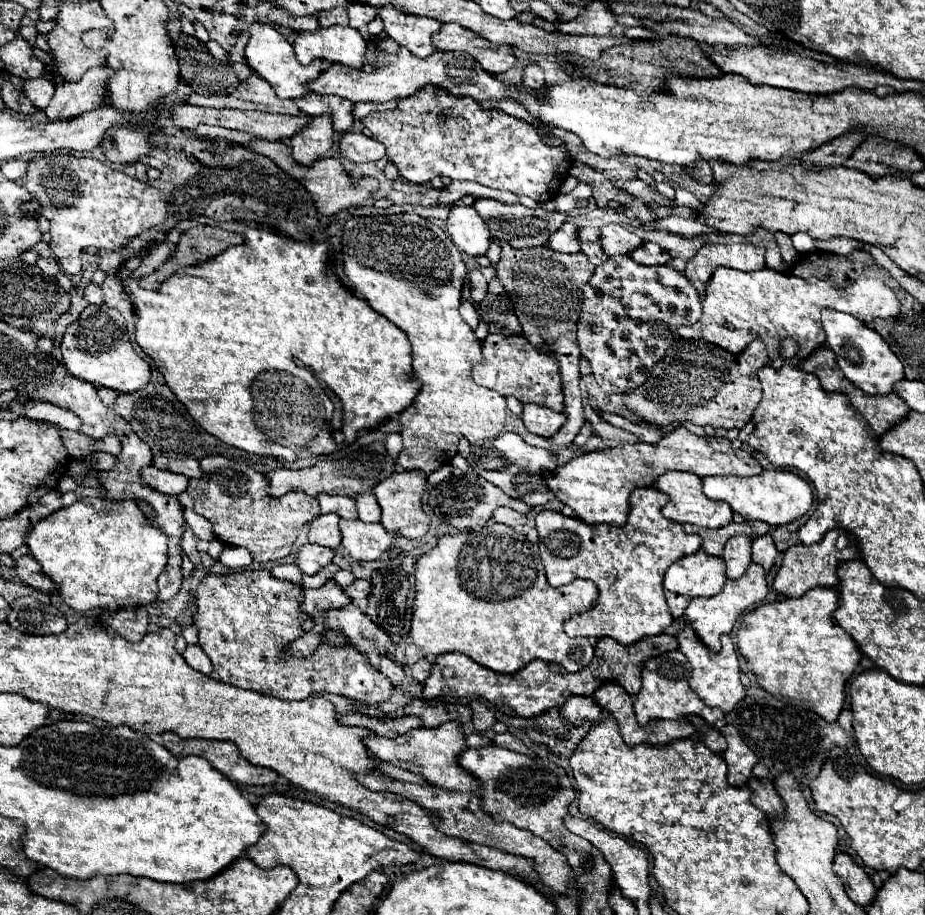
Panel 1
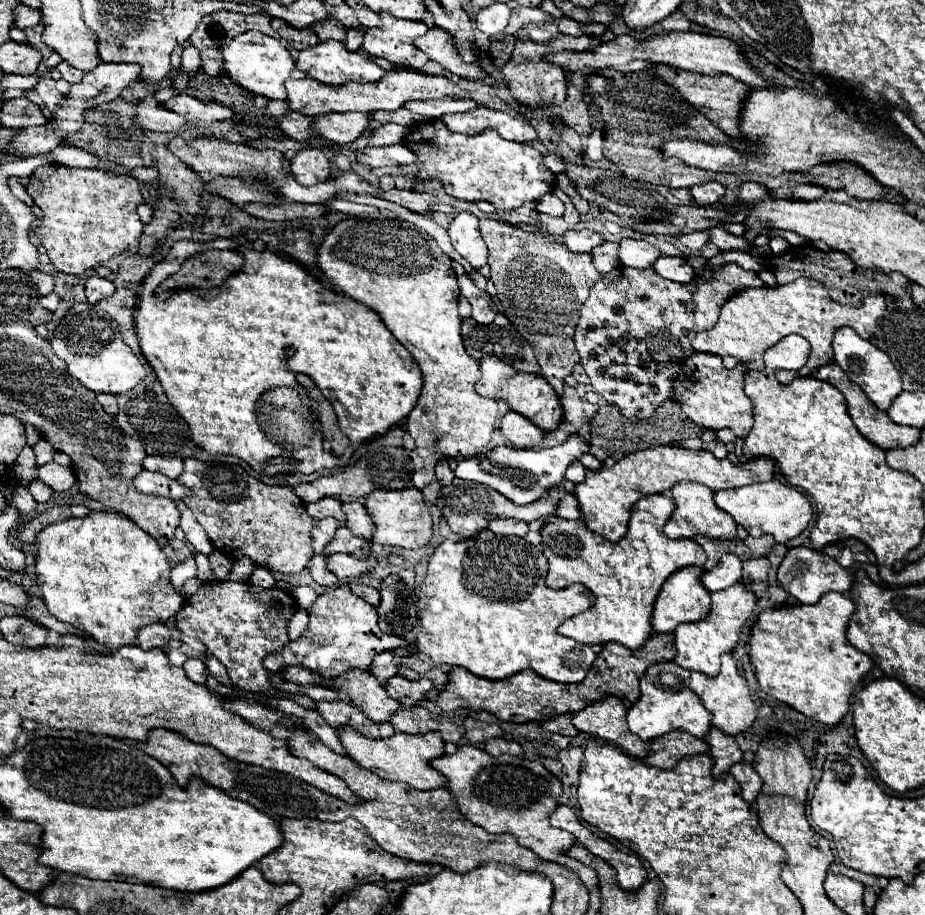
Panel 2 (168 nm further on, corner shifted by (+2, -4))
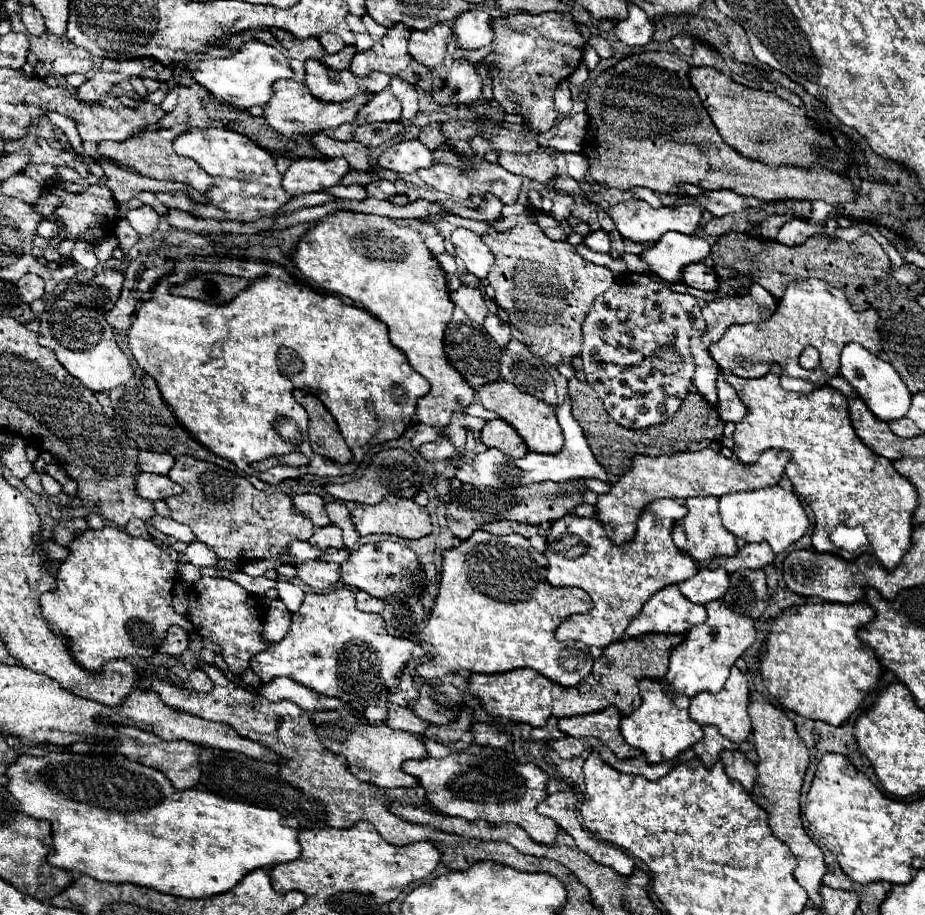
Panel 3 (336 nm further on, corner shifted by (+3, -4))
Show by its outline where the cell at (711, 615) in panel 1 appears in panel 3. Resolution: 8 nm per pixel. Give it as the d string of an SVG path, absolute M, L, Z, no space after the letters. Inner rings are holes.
M711 601L707 605L707 621L703 625L695 625L687 633L687 639L673 649L671 653L671 663L669 671L663 677L663 683L673 687L673 695L685 695L693 699L695 695L707 691L707 693L717 693L727 677L729 677L729 667L753 645L755 641L755 627L749 617L743 617L729 607L723 605L723 601Z

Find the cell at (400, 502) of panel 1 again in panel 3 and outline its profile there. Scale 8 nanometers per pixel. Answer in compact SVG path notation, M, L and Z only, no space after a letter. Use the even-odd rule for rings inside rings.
M387 495L377 505L355 505L355 509L351 511L351 521L359 535L391 533L391 535L397 535L403 539L421 539L433 531L427 509L421 509L413 499L403 499L403 497L395 497L395 495Z

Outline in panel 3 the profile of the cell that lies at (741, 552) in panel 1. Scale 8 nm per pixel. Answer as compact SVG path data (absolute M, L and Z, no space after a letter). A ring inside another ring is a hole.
M723 567L717 569L699 569L691 579L679 583L679 591L697 605L707 605L709 601L721 599L727 591L729 575Z

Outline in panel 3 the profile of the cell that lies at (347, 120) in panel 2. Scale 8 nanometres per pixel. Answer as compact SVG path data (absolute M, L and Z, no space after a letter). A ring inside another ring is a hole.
M391 89L381 91L375 99L371 99L371 103L367 103L361 113L355 117L353 123L357 125L367 125L367 123L375 121L397 121L401 119L401 101L393 95Z

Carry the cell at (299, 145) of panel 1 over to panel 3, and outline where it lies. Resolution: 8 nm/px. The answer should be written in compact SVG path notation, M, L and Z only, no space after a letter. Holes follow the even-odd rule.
M297 159L283 175L281 185L287 193L291 193L291 197L325 191L333 185L339 185L349 169L351 167L345 159Z

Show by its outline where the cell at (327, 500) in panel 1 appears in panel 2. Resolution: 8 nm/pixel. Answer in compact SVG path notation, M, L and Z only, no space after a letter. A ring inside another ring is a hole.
M324 497L322 501L310 503L310 505L306 505L306 511L308 511L308 515L314 517L314 519L334 517L334 519L338 519L340 523L346 521L344 511L342 511L342 501L340 501L340 499L334 499L334 497Z

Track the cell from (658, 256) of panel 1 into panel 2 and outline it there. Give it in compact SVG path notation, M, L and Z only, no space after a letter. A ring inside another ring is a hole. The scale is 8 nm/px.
M662 255L660 261L656 261L656 265L652 265L652 269L666 277L666 279L672 279L672 281L678 281L678 283L690 283L694 279L694 269L682 259L682 257L666 257Z

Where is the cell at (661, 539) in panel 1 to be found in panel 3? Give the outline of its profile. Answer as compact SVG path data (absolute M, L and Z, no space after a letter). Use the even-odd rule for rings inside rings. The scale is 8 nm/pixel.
M675 499L653 501L639 519L635 539L625 545L613 545L597 517L577 517L569 513L567 517L555 521L547 533L547 581L553 587L581 587L593 599L593 609L589 613L571 615L559 625L557 639L581 641L587 647L595 645L605 649L625 637L629 621L639 615L651 595L663 587L677 585L693 577L699 567L691 561L691 557L683 555L671 539L671 529L683 515L687 515L687 507Z

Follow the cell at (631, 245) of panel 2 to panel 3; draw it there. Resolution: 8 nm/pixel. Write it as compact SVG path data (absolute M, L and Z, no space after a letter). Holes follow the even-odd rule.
M669 231L659 239L659 243L647 249L641 259L645 259L661 279L669 283L683 283L683 269L689 263L705 261L709 253L711 245L707 239Z

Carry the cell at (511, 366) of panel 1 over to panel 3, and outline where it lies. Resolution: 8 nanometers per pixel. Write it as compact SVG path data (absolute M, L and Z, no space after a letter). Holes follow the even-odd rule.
M495 381L495 383L483 385L477 395L479 395L479 401L485 409L497 413L499 419L513 425L517 435L527 445L527 451L533 451L533 453L559 453L563 449L563 433L561 433L561 427L555 419L555 407L553 405L547 405L547 403L527 395L527 393L521 393L515 385L511 385L507 381Z

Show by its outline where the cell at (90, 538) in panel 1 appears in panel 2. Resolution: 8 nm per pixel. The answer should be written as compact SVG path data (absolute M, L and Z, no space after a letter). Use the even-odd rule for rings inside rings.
M92 511L86 517L70 517L48 525L36 535L36 583L48 611L82 631L108 649L118 649L136 643L136 633L142 625L164 623L174 617L184 599L172 589L170 563L154 537L144 533L132 519L122 513Z

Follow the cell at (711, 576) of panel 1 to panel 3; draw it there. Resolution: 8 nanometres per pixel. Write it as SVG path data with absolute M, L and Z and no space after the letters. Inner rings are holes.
M669 585L643 605L641 613L625 629L625 635L637 637L645 633L687 633L705 619L707 611L703 605L687 601L687 597L679 593L677 585Z

